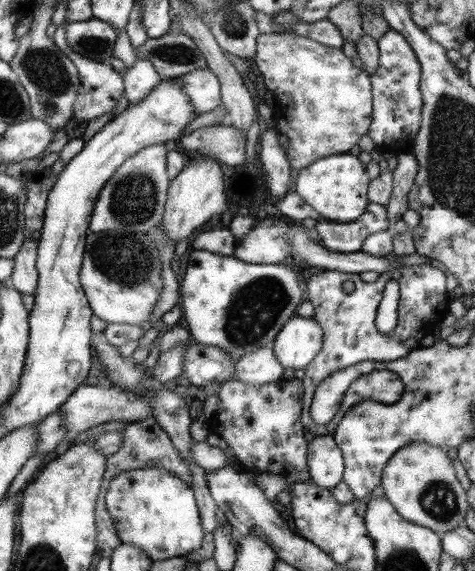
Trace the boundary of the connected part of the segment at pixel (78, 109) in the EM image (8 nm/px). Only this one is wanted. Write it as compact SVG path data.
M65 20L57 27L52 41L55 42L57 48L62 53L65 53L68 59L73 61L73 64L77 67L78 77L80 78L80 89L78 89L78 95L76 95L76 99L74 100L73 117L82 119L82 121L90 121L90 119L96 119L96 117L106 115L108 111L115 109L118 99L126 93L124 74L114 70L110 63L100 63L99 60L88 59L72 51L72 48L67 46L65 40L65 25L67 23L68 21Z

